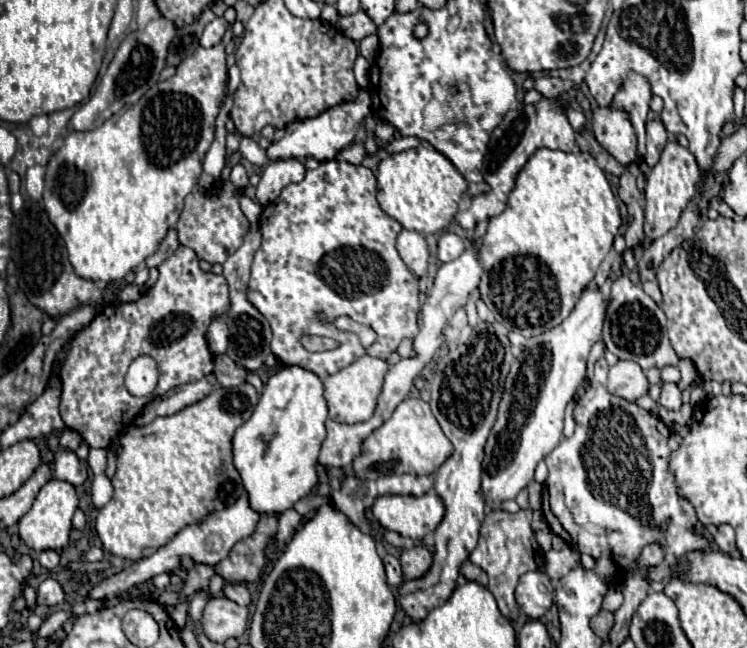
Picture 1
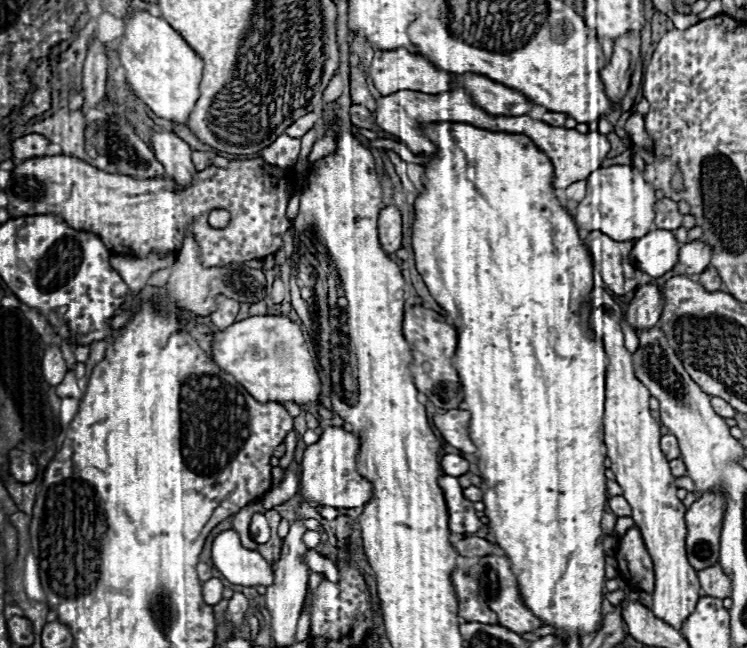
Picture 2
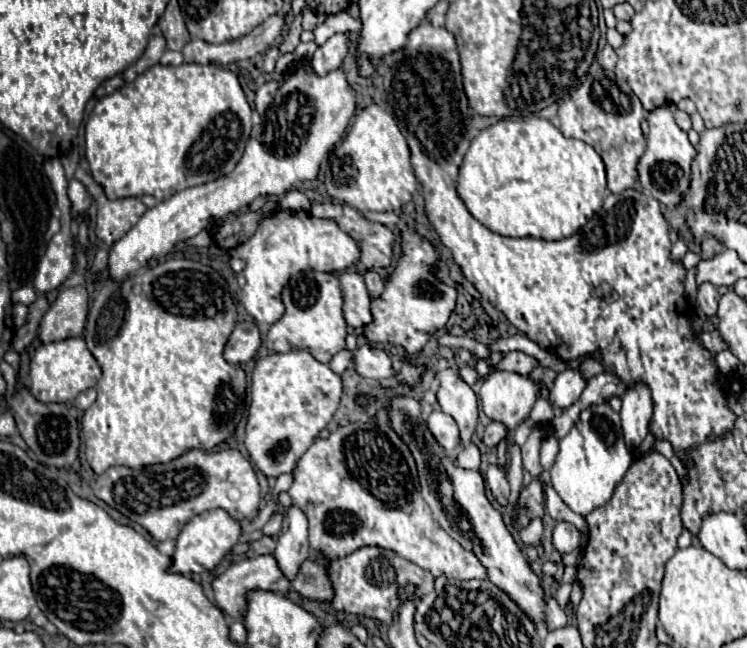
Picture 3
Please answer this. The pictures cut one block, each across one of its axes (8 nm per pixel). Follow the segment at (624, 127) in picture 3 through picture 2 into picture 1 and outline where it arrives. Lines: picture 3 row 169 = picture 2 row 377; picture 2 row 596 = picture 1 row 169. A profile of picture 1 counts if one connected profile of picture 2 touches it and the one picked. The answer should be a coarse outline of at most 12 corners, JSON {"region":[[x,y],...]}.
{"region":[[670,140],[648,176],[644,234],[676,226],[700,168]]}

